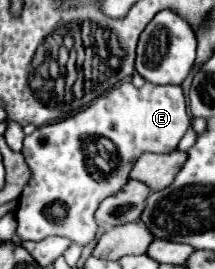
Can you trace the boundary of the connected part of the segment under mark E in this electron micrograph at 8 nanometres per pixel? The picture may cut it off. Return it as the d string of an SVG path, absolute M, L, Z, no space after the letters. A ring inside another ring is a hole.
M130 79L117 82L75 116L39 126L23 140L21 154L25 156L33 176L17 200L17 236L21 240L65 236L81 246L89 244L97 232L97 224L93 220L97 202L125 186L129 180L129 168L133 168L133 160L137 160L137 156L145 152L173 152L179 140L185 136L187 128L189 116L181 86L155 86L145 82L143 88L135 88ZM99 136L115 144L117 166L109 176L95 180L85 166L83 140ZM53 202L65 208L65 218L47 218L47 208L53 206Z

